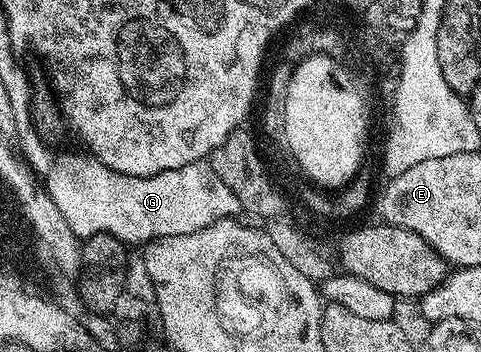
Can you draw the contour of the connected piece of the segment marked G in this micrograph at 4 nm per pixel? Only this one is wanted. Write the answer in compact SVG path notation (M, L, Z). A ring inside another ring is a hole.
M82 153L55 156L52 169L44 177L46 194L79 239L107 233L116 235L127 246L142 247L168 235L188 235L191 229L234 219L243 212L236 195L228 191L220 175L206 161L147 177L133 177L108 169L93 156Z

